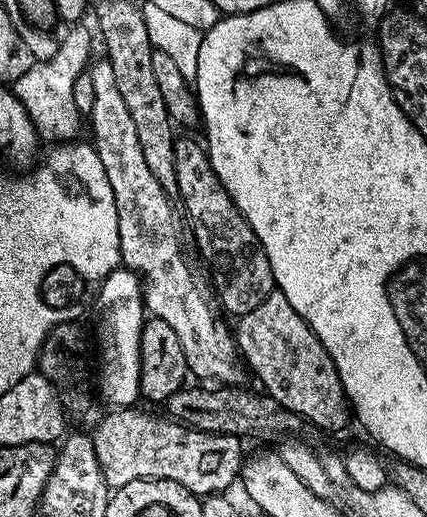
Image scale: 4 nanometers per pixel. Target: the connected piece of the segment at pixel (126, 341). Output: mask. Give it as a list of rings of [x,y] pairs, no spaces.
[[[119,268],[114,270],[108,275],[105,275],[101,279],[102,287],[98,290],[98,299],[95,300],[94,306],[98,309],[98,346],[96,342],[96,354],[98,350],[98,374],[96,370],[96,390],[102,393],[102,398],[107,402],[107,407],[110,408],[130,408],[135,405],[134,401],[139,401],[142,389],[140,388],[140,378],[139,374],[142,371],[142,361],[140,360],[140,344],[142,343],[142,328],[146,325],[146,320],[148,317],[148,311],[144,305],[144,299],[142,296],[142,279],[138,277],[137,274],[132,270],[127,270],[125,268]]]

